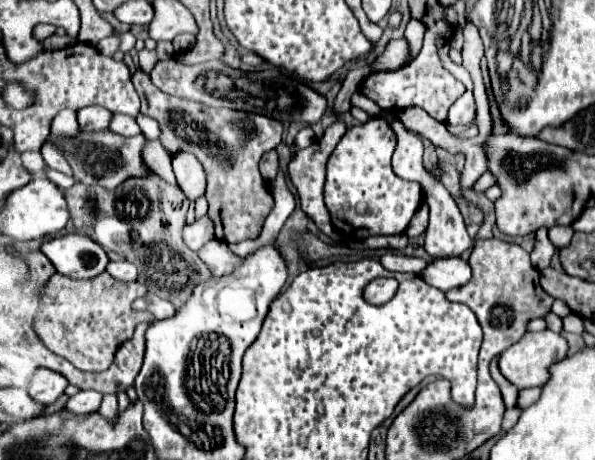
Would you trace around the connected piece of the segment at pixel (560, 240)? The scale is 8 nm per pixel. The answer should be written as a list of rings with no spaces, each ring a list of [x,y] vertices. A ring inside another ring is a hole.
[[[554,226],[554,228],[548,230],[548,238],[550,238],[550,242],[552,242],[556,248],[566,246],[566,244],[570,242],[572,234],[574,234],[572,226]]]

